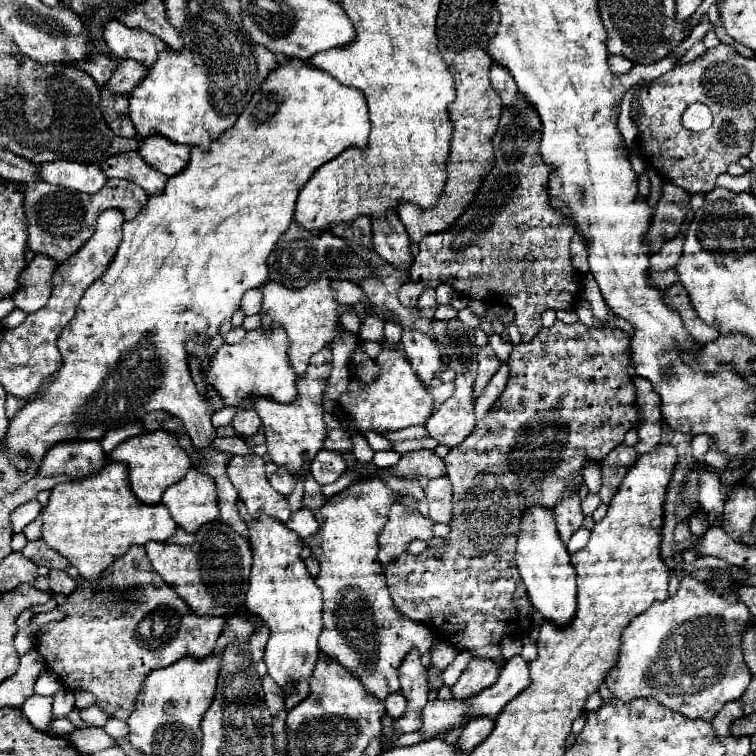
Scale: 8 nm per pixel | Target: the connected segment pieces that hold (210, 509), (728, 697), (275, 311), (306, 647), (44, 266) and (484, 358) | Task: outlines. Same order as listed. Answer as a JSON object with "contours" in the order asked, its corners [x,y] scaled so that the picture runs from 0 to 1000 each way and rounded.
{"contours":[[[[251,619],[238,638],[220,648],[214,667],[220,667],[233,693],[249,706],[257,706],[265,696],[288,688],[283,638],[278,638],[270,627],[262,627],[259,619]]],[[[907,759],[892,791],[862,799],[825,833],[815,881],[800,899],[804,913],[815,918],[815,923],[823,929],[833,929],[841,923],[865,923],[881,937],[907,944],[910,950],[926,950],[939,955],[960,929],[976,926],[992,905],[995,892],[984,878],[979,857],[981,839],[992,828],[992,823],[995,812],[992,807],[987,807],[987,802],[976,799],[976,791],[971,791],[971,780],[960,788],[950,788],[939,780],[939,772]]],[[[354,373],[349,381],[349,402],[347,402],[347,437],[354,439],[357,426],[370,426],[384,447],[384,479],[394,497],[402,497],[410,471],[423,466],[429,458],[437,458],[442,447],[452,444],[455,434],[447,415],[447,399],[434,381],[423,381],[421,376],[407,376],[399,384],[376,381],[368,373]]],[[[320,664],[315,667],[315,675],[320,675],[320,685],[328,693],[331,722],[333,722],[333,733],[336,733],[336,746],[333,746],[333,757],[331,757],[331,780],[325,786],[325,802],[333,812],[344,815],[352,828],[357,828],[357,844],[352,852],[349,876],[354,881],[354,892],[370,907],[370,913],[376,918],[378,939],[386,939],[392,931],[397,931],[410,918],[407,899],[413,894],[413,886],[418,881],[421,862],[423,862],[421,841],[426,836],[426,783],[421,783],[415,765],[405,757],[405,749],[397,741],[399,722],[397,722],[397,709],[392,704],[373,696],[373,690],[362,690],[362,685],[352,685],[352,680],[347,680],[347,685],[331,685],[331,680],[325,680],[325,672]]],[[[50,336],[26,362],[26,381],[16,392],[21,407],[32,413],[48,413],[56,405],[61,405],[69,389],[71,360],[74,360],[74,347],[66,347],[66,341]]],[[[643,458],[632,466],[632,500],[630,500],[630,521],[646,508],[646,503],[656,495],[661,487],[661,476],[653,471],[653,466]]]]}

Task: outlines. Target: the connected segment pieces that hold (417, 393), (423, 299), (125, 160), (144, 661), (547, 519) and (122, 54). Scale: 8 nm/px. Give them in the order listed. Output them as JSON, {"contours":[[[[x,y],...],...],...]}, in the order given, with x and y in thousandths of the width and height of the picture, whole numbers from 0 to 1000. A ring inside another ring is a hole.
{"contours":[[[[505,452],[505,466],[497,474],[500,487],[505,489],[505,497],[489,508],[474,508],[474,505],[463,505],[458,521],[450,524],[450,537],[460,545],[460,550],[474,561],[474,566],[479,571],[492,569],[497,574],[511,574],[511,571],[521,571],[521,569],[532,569],[540,563],[561,563],[563,556],[571,548],[571,521],[566,516],[566,511],[561,511],[556,505],[556,500],[548,495],[542,479],[537,479],[537,474],[526,466],[526,463],[513,463],[513,458]]],[[[562,381],[553,396],[552,405],[554,407],[567,407],[577,402],[577,382]]],[[[183,201],[153,204],[135,217],[135,225],[143,235],[167,235],[183,243],[196,259],[214,257],[222,241],[222,235],[217,230],[209,230],[209,225],[204,225]]],[[[175,722],[169,733],[156,738],[156,743],[151,743],[151,749],[138,762],[159,762],[159,775],[167,775],[167,783],[101,778],[87,791],[87,796],[77,802],[87,810],[85,820],[66,828],[66,841],[50,841],[48,857],[56,865],[63,886],[69,886],[90,913],[122,915],[138,942],[143,942],[148,950],[169,952],[193,894],[201,886],[220,884],[243,868],[254,868],[259,873],[275,868],[294,836],[296,817],[259,817],[259,812],[246,802],[246,796],[201,754],[190,722]],[[190,817],[201,817],[198,839],[188,839],[185,833],[185,823]]],[[[701,672],[688,690],[688,709],[683,722],[683,749],[696,772],[704,802],[720,820],[746,831],[762,815],[762,759],[754,749],[751,728],[738,712],[733,677],[722,672]]],[[[146,26],[138,40],[138,53],[153,77],[175,77],[190,87],[201,87],[214,66],[220,66],[220,56],[198,42],[188,42],[180,37],[169,37],[156,26]]]]}

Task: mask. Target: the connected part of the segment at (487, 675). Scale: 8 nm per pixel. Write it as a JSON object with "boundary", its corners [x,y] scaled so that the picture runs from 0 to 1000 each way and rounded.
{"boundary":[[[632,870],[622,873],[608,899],[598,907],[598,921],[603,926],[619,926],[630,918],[635,918],[643,907],[659,899],[659,884],[651,881],[651,876],[632,876]]]}

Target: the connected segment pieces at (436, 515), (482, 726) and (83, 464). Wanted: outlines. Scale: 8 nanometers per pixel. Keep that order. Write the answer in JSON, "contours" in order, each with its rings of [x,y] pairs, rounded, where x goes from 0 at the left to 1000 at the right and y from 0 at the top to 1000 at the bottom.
{"contours":[[[[590,630],[574,632],[561,646],[566,661],[566,685],[574,690],[595,690],[595,635]]],[[[627,950],[614,960],[606,984],[611,987],[611,992],[627,992],[635,981],[640,981],[648,974],[651,963],[653,963],[651,950]]],[[[79,585],[61,598],[53,614],[53,627],[87,627],[93,632],[108,632],[127,627],[138,614],[140,601],[130,585]]]]}

